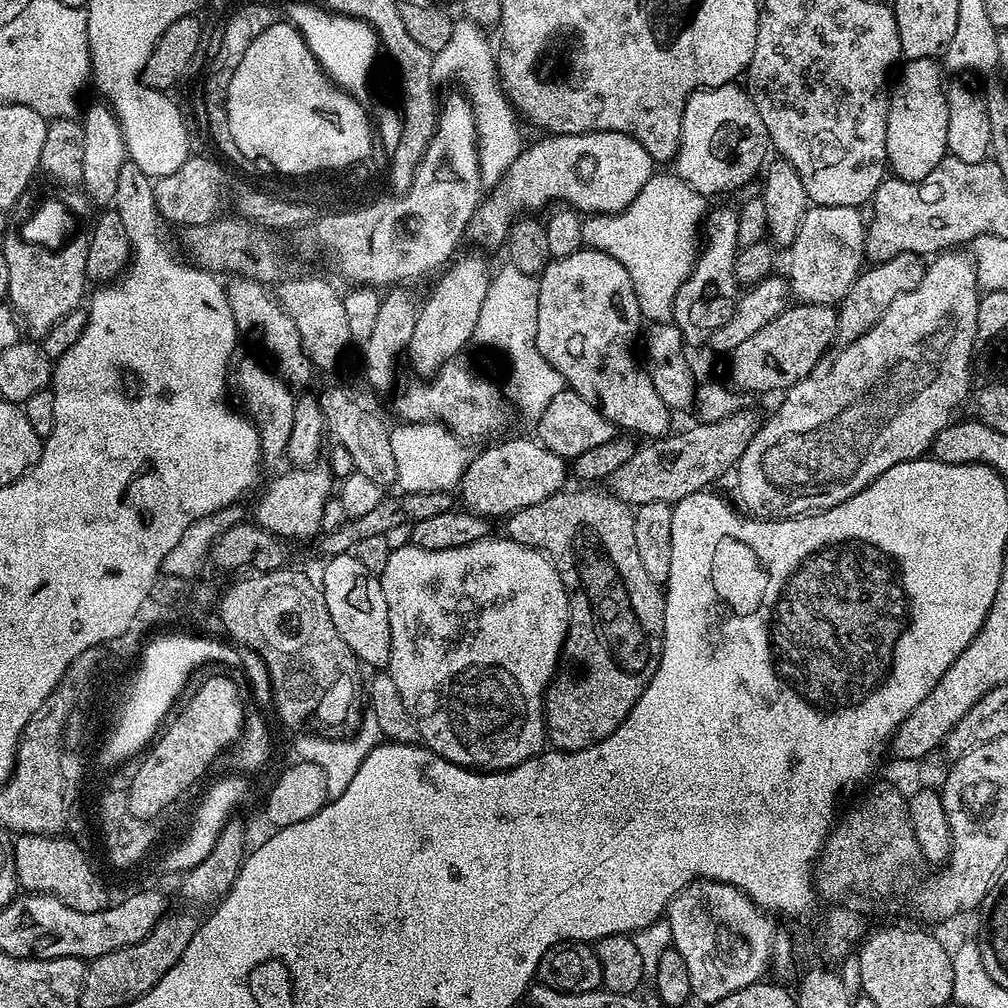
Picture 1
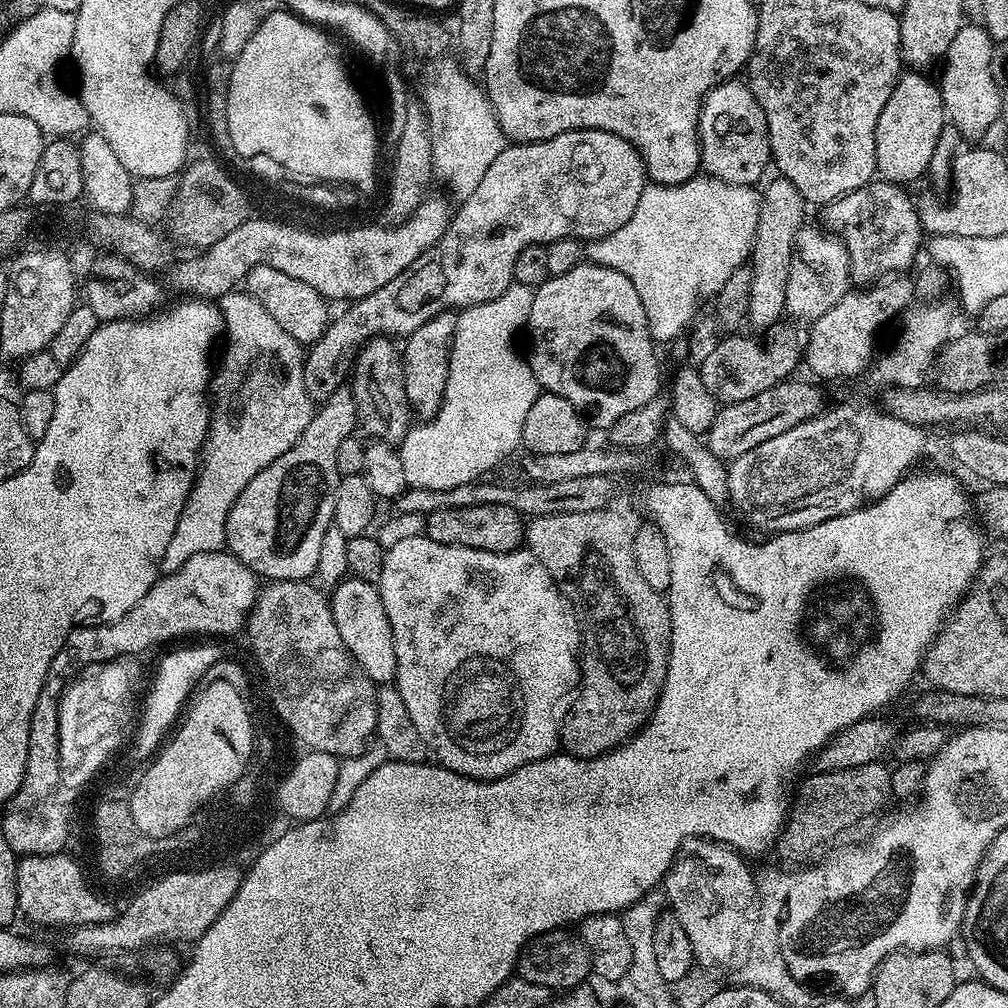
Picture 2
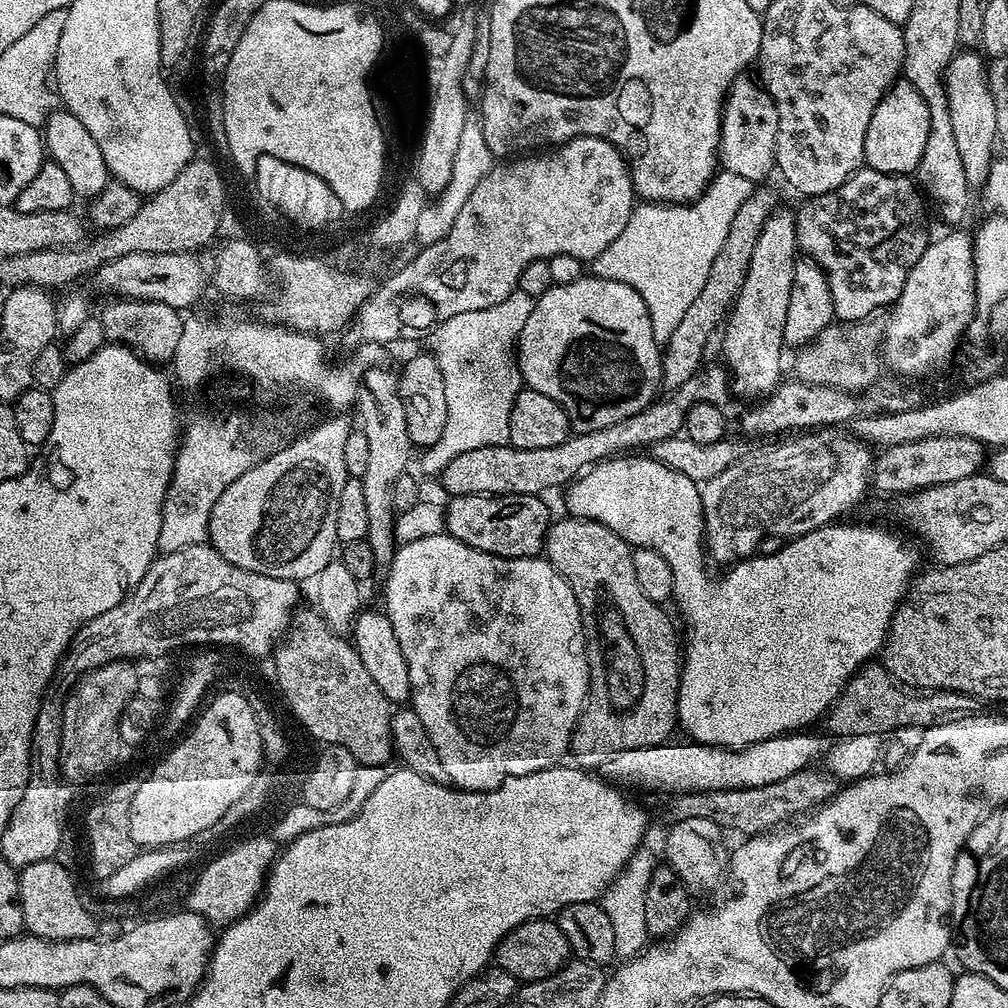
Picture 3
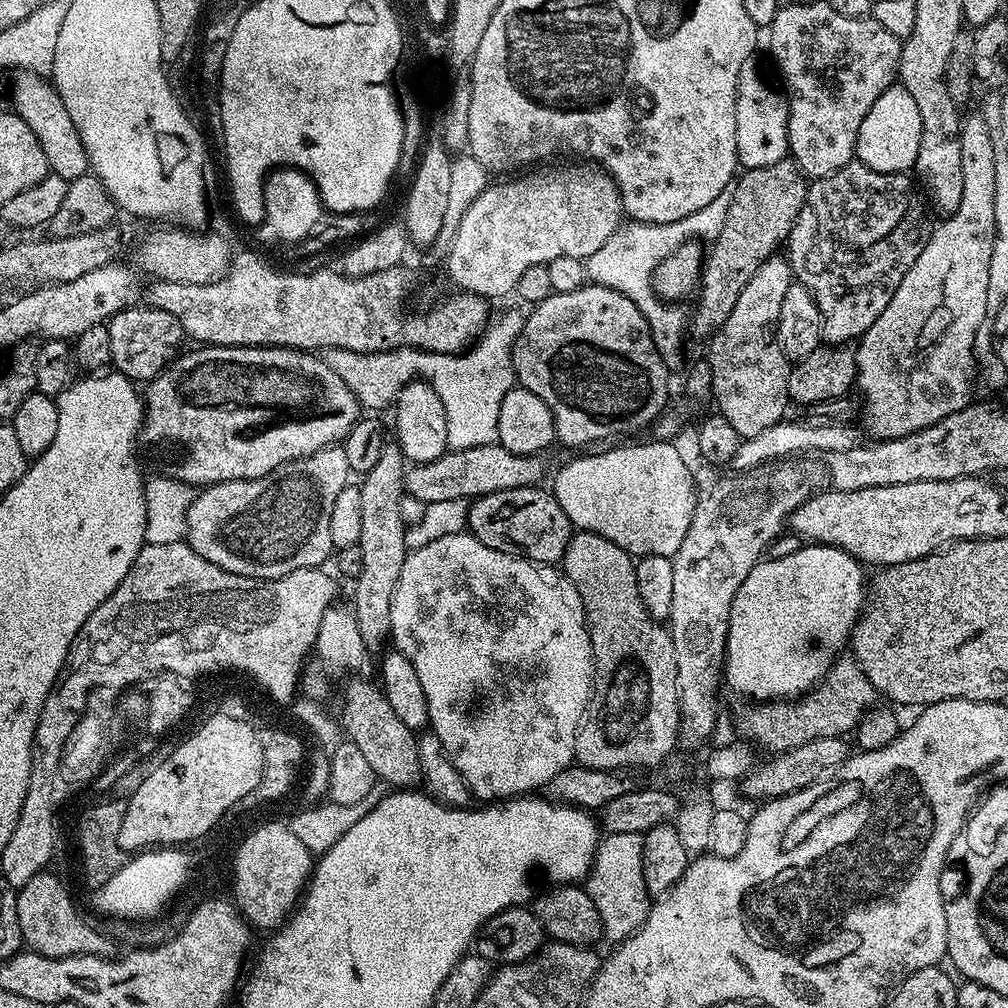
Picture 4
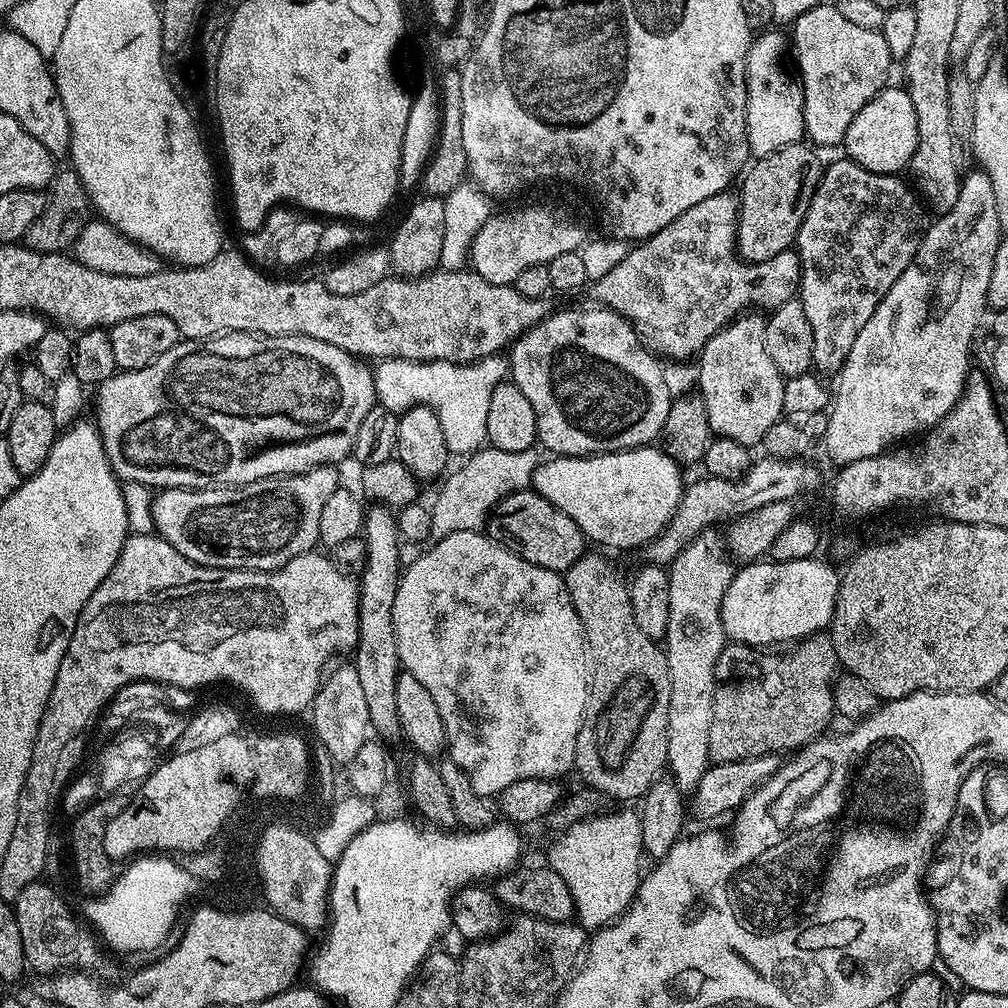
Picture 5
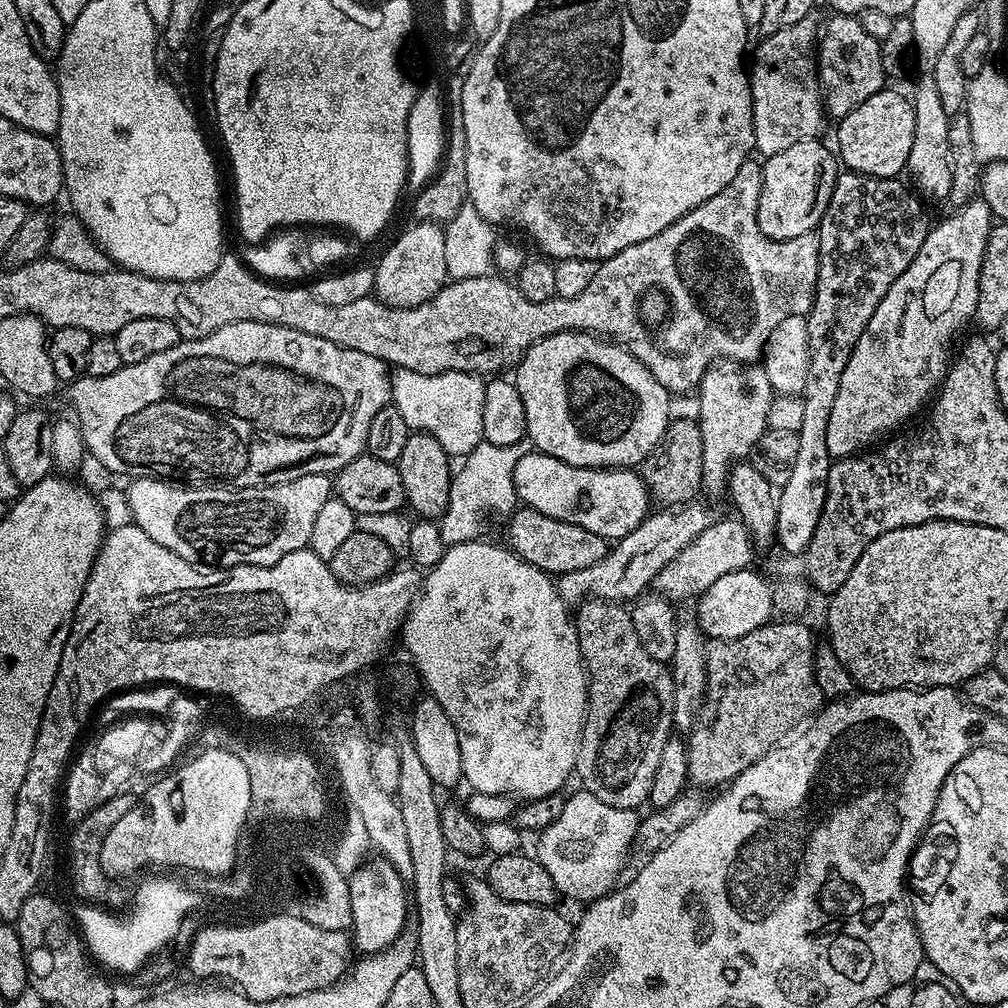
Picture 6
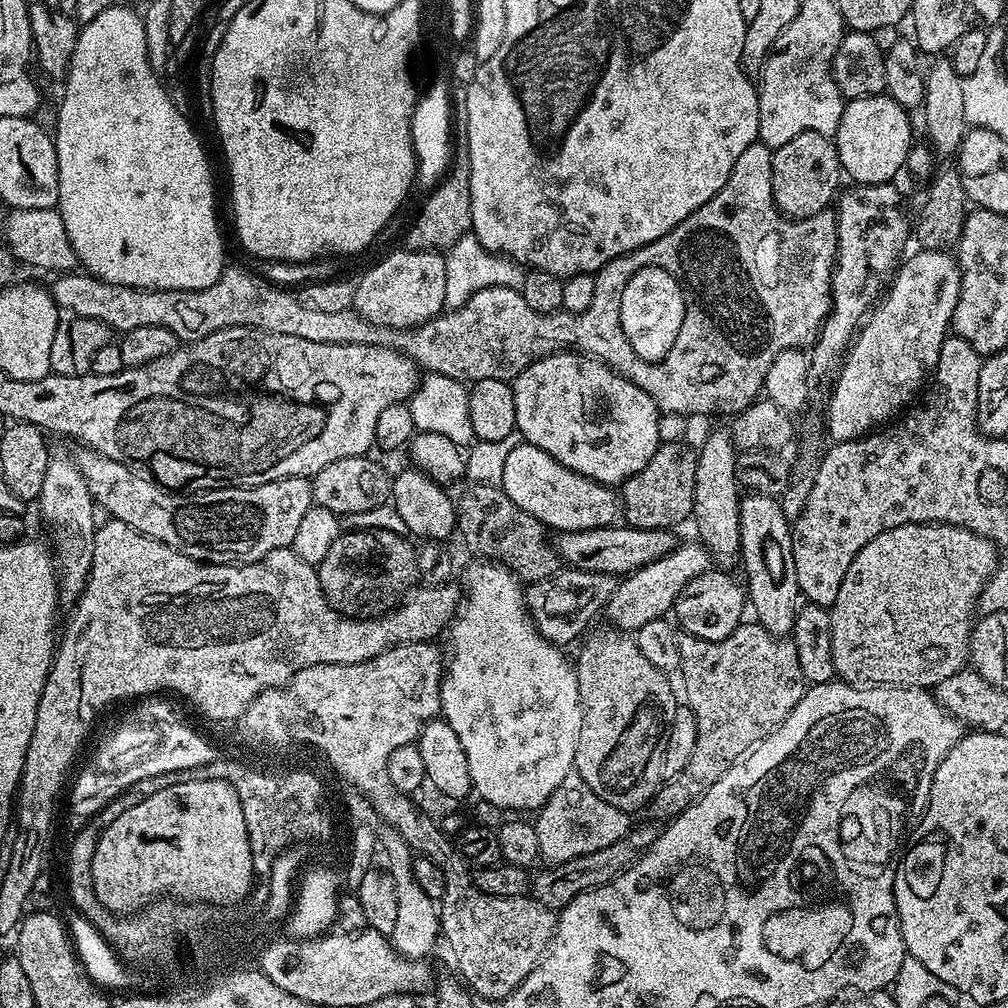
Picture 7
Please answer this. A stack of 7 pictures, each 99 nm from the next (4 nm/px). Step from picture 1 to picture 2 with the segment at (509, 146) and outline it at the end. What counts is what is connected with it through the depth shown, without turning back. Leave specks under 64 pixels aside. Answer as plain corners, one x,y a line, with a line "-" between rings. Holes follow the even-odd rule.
436,58
429,63
432,65
424,76
424,104
436,112
436,124
440,127
440,140
438,136
434,144
435,163
439,171
441,168
448,175
448,184
456,198
463,198
474,194
494,158
506,147
506,137
487,92
457,61
455,64
448,59

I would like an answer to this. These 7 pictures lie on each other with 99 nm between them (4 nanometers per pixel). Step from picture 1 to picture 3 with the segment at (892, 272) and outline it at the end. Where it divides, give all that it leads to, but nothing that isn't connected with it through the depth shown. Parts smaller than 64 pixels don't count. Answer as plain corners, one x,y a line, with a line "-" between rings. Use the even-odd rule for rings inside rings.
869,318
855,322
833,322
796,356
795,379
814,386
834,386
838,390
860,394
882,375
882,349
885,321

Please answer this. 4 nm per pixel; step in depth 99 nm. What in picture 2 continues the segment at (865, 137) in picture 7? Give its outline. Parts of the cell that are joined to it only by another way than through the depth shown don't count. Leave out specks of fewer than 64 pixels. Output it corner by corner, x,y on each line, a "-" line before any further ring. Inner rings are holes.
920,70
901,71
896,80
894,90
890,90
890,99
882,106
882,114
878,114
878,130
874,130
874,154
876,155
876,171
885,181
901,186
908,186
911,180
923,177
930,166
930,158
934,158
934,146
938,146
938,138
946,127
944,103
937,81
927,80

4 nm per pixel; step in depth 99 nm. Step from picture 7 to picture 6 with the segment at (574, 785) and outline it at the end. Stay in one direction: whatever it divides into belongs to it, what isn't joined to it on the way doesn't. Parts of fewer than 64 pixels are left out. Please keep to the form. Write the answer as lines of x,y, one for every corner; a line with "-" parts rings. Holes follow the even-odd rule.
577,790
565,799
562,814
539,833
534,855
554,878
561,897
591,902
607,896
617,887
616,879
624,868
628,851
633,851
640,822
637,809
611,808
602,798

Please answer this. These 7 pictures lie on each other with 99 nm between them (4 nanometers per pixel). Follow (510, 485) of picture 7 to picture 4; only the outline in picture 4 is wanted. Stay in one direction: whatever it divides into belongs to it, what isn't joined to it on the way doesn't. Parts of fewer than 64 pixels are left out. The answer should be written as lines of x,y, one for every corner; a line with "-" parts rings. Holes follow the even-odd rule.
652,440
648,444
624,444
593,456
580,454
556,476
550,491
566,510
573,529
610,538
618,546
644,548
649,556
676,555
682,529
690,526
698,487
675,443

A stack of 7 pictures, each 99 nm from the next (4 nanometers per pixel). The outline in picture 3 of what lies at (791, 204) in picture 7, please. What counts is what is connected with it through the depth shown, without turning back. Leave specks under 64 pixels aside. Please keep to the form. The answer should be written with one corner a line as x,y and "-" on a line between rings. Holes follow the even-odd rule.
768,186
757,187
750,194
750,198
746,198
746,202
742,202
742,210
738,210
738,214
734,214
734,222
730,222
730,234
726,234
726,242
722,242
722,250
718,250
718,258
714,258
714,266
710,266
710,278
706,278
706,286
702,286
702,294
698,294
698,298
694,298
694,302
690,302
686,314
680,316
674,334
670,334
670,338
662,345
660,374
665,389
681,388
695,372
700,371
705,363
702,358
702,350
706,346
706,341
710,338
710,334
714,334
714,330
721,328
728,319
729,311
736,302
736,296
742,290
742,282
746,282
746,274
750,270
750,258
754,258
754,245
758,243
758,234
762,234
762,226
778,207
775,194
764,187

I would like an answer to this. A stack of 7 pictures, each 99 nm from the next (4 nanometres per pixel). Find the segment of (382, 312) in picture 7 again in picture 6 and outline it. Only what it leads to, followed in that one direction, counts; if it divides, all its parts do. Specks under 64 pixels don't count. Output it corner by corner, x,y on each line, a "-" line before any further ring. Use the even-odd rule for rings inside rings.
412,222
412,225
385,250
374,264
375,299
395,308
418,306
449,283
446,270
446,238
439,223

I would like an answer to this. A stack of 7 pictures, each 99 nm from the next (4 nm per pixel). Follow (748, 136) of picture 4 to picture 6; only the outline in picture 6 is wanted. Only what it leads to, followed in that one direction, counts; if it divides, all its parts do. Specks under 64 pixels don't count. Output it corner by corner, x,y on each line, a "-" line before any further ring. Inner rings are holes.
815,15
807,16
806,18
802,18
802,22
798,22
794,26
790,26
778,34
764,36
763,39
761,39
761,44
756,48
756,57
754,57
753,60
751,57
750,83
752,85
752,121
754,122
754,138
756,139
755,151
757,153
761,152
761,157
767,158
769,156
773,156
774,154
778,154
778,150
786,150
786,146
794,146
794,142
815,140
821,135
819,132
824,128
824,120
826,121
826,109
820,90
820,81
815,71
808,72
808,67
810,67
811,64
813,67
814,53
818,48
818,24
816,28
816,19
817,17

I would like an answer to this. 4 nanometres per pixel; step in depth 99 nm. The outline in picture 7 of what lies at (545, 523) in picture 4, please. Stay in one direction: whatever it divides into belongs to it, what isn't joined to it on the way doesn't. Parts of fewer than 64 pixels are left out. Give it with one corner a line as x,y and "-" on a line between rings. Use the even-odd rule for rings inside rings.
613,526
594,530
574,530
559,533
554,547
559,559
567,567
610,574
614,578
623,578
630,572
637,572
642,566
670,554
678,547
677,533
667,528
630,528

